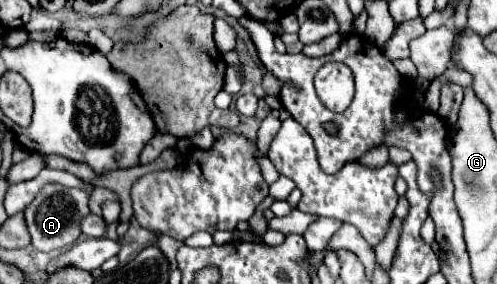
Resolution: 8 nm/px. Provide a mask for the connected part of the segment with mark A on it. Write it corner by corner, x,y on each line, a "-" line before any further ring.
46,183
40,193
36,195
36,199
32,201
32,205
26,207
24,211
24,221
28,227
28,233
32,237
32,245
38,251
54,251
54,249
62,249
66,245
70,245
74,239
78,239
80,235
80,217
88,215
88,201
92,195
94,187
86,185
84,189
74,189
74,187
66,187
60,183

